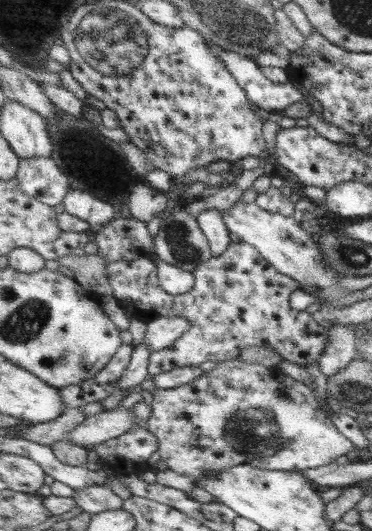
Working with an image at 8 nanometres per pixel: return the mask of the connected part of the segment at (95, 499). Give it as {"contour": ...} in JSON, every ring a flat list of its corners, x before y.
{"contour":[[87,485,77,489,74,498,84,511,92,514,125,507,125,500,107,485]]}

